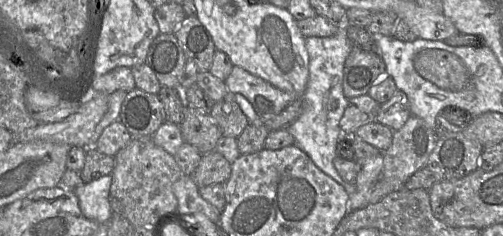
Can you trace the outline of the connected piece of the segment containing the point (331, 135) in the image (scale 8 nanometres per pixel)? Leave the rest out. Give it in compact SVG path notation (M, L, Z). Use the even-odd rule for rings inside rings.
M339 24L337 33L330 37L307 37L305 38L305 46L309 54L309 80L306 90L301 97L302 113L287 129L295 140L294 145L304 151L320 170L342 185L348 195L351 195L356 191L355 184L344 181L333 164L333 160L337 156L337 143L343 135L339 122L343 116L348 101L343 93L343 70L344 63L352 49L352 45L347 36L346 26L344 24ZM334 100L338 102L338 107L333 111L327 110L327 105Z

